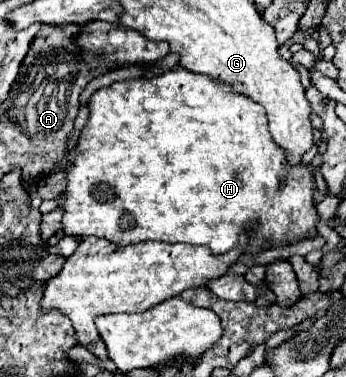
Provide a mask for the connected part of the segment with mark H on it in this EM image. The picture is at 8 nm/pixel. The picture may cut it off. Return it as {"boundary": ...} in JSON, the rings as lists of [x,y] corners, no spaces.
{"boundary":[[[173,69],[163,75],[151,77],[151,79],[131,79],[131,81],[119,81],[109,87],[97,89],[89,99],[89,121],[81,129],[79,143],[75,147],[75,157],[71,161],[71,167],[67,171],[67,185],[63,191],[63,201],[59,207],[65,211],[61,219],[61,227],[65,235],[71,237],[101,237],[107,241],[113,241],[115,245],[133,245],[141,241],[165,241],[165,243],[191,243],[191,245],[207,245],[213,253],[221,255],[227,253],[237,245],[239,231],[251,223],[251,219],[259,219],[259,225],[255,229],[255,239],[249,247],[249,255],[261,253],[261,247],[265,241],[273,241],[271,245],[285,245],[305,239],[307,231],[315,229],[317,223],[317,209],[313,207],[313,175],[309,165],[297,165],[289,169],[289,181],[285,185],[279,185],[279,173],[281,167],[287,165],[285,151],[271,139],[271,133],[267,129],[267,117],[241,117],[241,111],[237,111],[237,93],[233,93],[225,85],[217,85],[205,75],[195,75],[187,69]]]}

